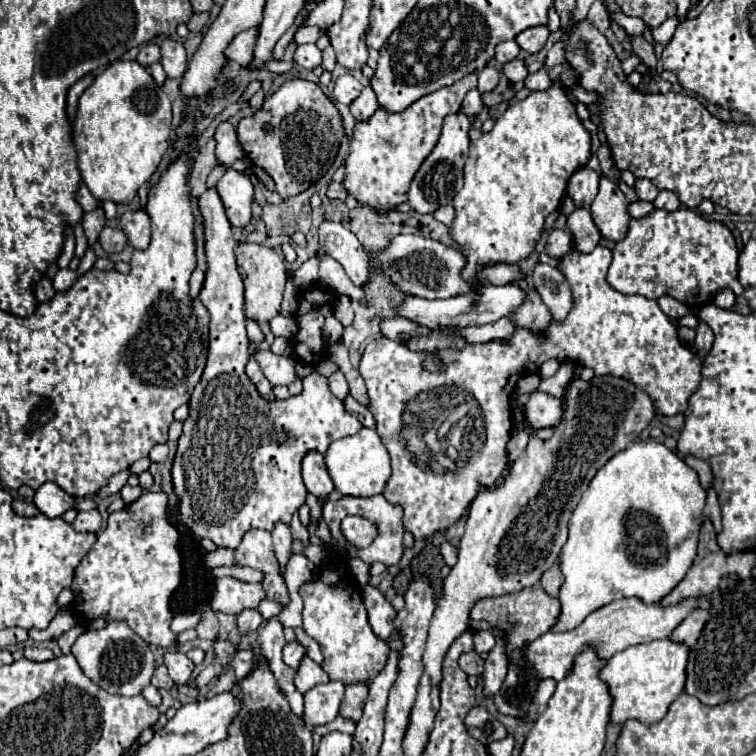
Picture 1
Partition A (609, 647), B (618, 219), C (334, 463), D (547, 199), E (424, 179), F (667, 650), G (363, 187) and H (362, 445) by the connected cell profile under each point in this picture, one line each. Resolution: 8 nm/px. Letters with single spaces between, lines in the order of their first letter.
A
B
C H
D
E
F
G

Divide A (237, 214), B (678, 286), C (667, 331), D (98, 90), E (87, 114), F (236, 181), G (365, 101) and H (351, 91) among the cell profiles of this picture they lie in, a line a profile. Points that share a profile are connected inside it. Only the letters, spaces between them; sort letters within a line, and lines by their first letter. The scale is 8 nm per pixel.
A F
B
C
D E
G
H

